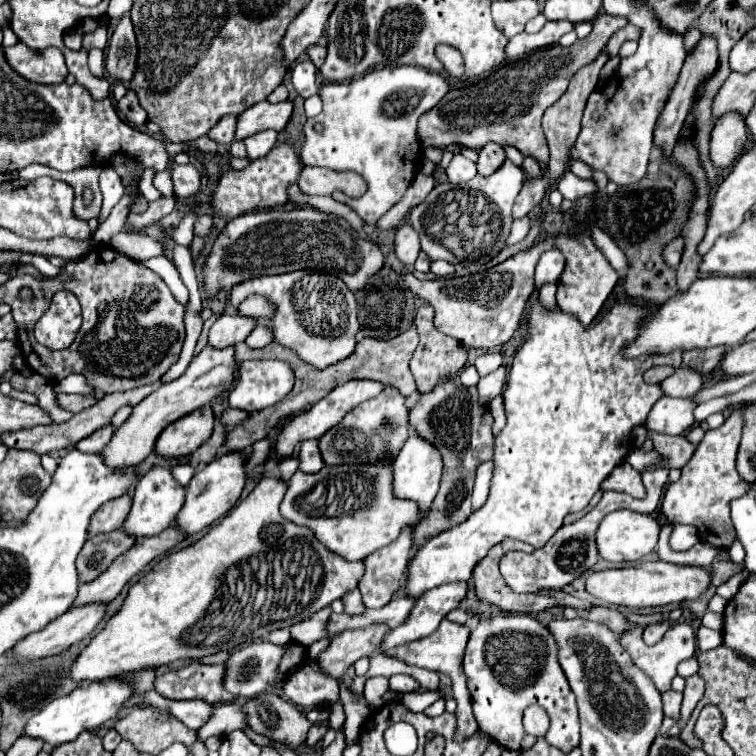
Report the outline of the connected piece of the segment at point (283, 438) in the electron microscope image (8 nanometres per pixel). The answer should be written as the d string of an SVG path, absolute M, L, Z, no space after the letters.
M349 380L349 382L343 382L339 386L335 386L325 398L321 398L319 402L315 402L309 410L293 416L293 420L281 430L273 450L279 454L279 456L291 456L293 454L293 448L297 446L297 442L303 442L303 440L311 440L311 438L321 438L321 434L325 434L325 430L329 430L329 426L335 426L337 422L341 422L341 418L357 404L373 398L373 394L379 394L383 390L383 384L379 382L373 382L373 380Z

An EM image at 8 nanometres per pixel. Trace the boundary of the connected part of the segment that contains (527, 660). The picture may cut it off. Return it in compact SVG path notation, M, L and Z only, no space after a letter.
M511 614L511 616L495 616L489 620L479 620L477 626L471 628L469 642L463 656L463 674L467 678L467 686L471 692L471 704L473 704L473 716L479 724L479 730L485 732L489 738L493 738L499 746L515 752L529 750L537 740L535 736L529 736L523 728L523 712L531 704L539 704L547 710L551 718L551 726L545 734L545 740L569 754L573 748L580 744L580 725L578 707L573 698L573 692L569 690L569 682L559 666L557 660L557 642L547 626L543 626L539 620L527 614Z

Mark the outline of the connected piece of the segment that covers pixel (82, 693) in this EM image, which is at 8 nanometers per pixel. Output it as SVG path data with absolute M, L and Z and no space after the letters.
M109 680L109 682L101 682L101 684L87 684L87 686L79 686L77 690L73 690L71 694L53 700L51 704L47 704L39 714L35 714L23 728L21 736L27 738L39 738L43 740L49 748L55 748L59 744L71 742L75 740L81 732L85 730L95 730L97 726L101 726L103 722L115 718L121 710L123 710L123 702L125 698L129 698L129 694L133 694L133 686L129 682L121 680Z

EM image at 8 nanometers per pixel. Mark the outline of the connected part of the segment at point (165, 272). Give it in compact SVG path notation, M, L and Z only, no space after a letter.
M153 256L153 258L149 258L149 260L141 260L141 266L153 270L155 274L159 274L159 276L165 280L165 284L169 286L169 290L173 292L173 296L177 298L177 302L181 302L183 306L187 304L187 300L189 300L187 288L185 288L185 284L183 284L181 278L179 278L177 268L175 268L165 256Z

